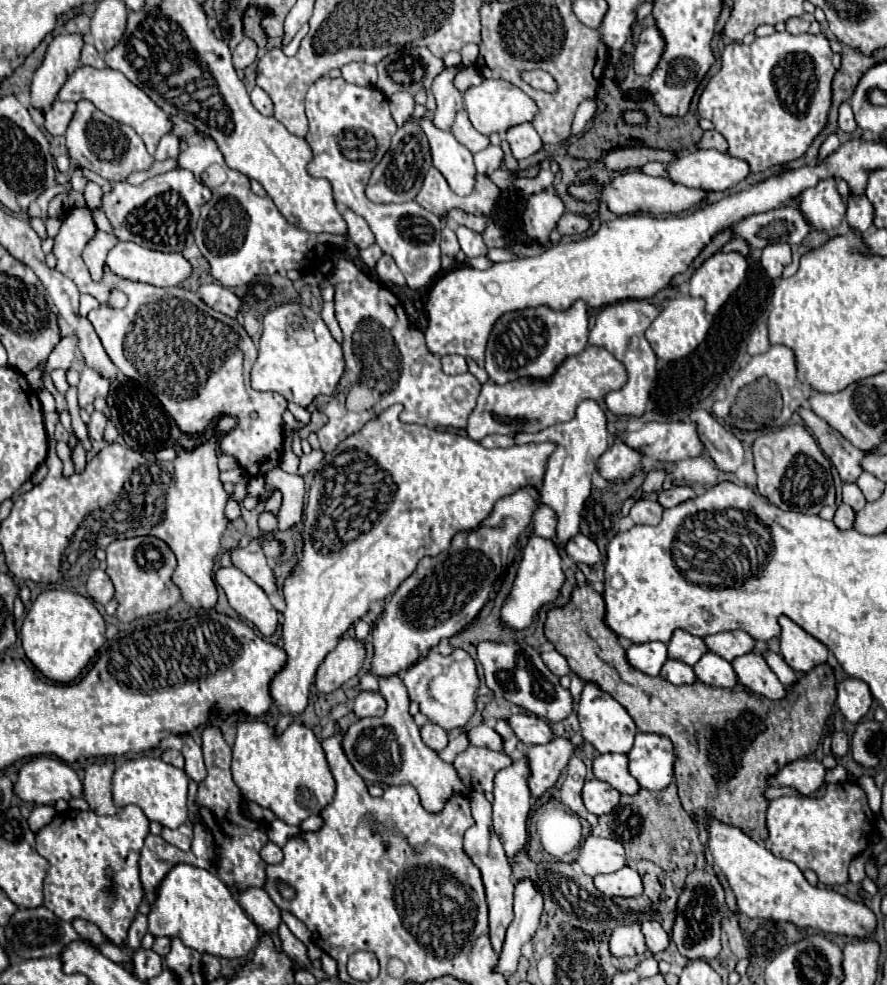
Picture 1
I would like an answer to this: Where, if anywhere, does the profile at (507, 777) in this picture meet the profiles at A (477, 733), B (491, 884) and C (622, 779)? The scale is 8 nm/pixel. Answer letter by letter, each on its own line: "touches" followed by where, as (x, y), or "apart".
A: apart
B: touches (496, 833)
C: apart

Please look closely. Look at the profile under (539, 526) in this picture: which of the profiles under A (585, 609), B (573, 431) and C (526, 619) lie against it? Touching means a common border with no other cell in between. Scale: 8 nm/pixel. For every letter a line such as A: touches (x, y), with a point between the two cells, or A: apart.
A: apart
B: touches (556, 516)
C: touches (542, 536)

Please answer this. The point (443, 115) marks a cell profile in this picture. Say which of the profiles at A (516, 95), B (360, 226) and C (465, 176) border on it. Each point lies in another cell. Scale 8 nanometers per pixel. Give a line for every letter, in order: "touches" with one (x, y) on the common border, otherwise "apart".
A: touches (463, 100)
B: apart
C: touches (437, 126)

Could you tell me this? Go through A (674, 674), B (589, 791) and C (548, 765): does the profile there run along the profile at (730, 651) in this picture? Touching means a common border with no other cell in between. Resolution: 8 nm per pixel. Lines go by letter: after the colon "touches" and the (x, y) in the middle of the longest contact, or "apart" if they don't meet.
A: apart
B: apart
C: apart

